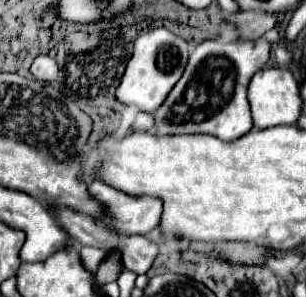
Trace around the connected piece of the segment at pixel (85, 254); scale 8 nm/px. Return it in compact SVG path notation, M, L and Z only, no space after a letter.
M81 246L79 248L79 256L83 258L83 264L89 268L89 272L97 272L101 260L105 258L107 250L101 250L101 248L93 248L93 246Z

